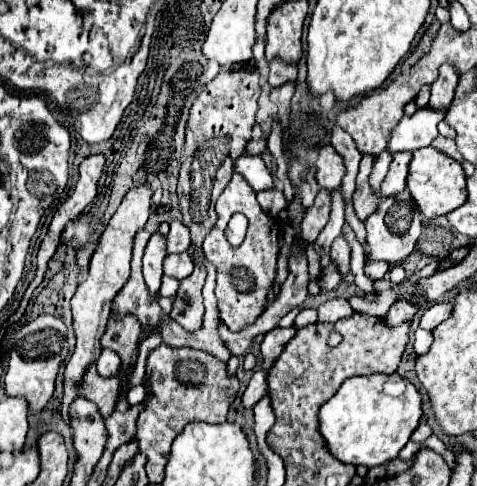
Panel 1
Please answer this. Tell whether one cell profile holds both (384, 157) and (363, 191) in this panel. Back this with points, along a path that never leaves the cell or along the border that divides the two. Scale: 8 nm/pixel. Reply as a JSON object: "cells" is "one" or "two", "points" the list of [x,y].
{"cells":"two","points":[[376,157],[373,164],[373,169],[371,170],[371,174],[369,174],[369,186],[372,188],[373,194],[375,196],[378,196],[380,199]]}

